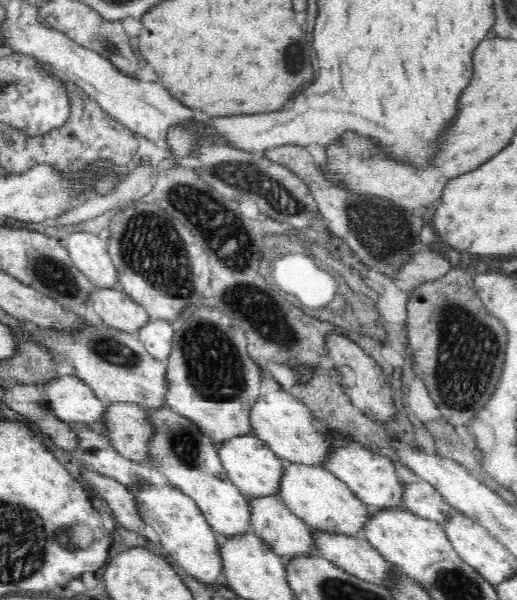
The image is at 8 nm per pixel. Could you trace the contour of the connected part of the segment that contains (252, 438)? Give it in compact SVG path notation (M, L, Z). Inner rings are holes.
M255 434L231 438L218 449L218 456L228 474L228 479L249 500L279 497L284 478L283 461L276 456Z

